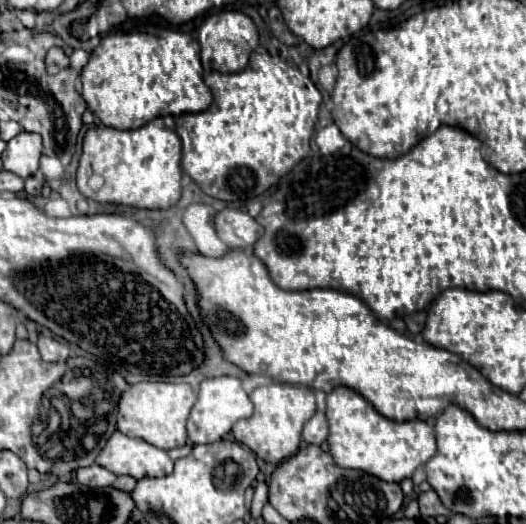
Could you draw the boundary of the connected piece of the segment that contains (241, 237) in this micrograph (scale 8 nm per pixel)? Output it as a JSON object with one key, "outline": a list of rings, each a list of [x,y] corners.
{"outline":[[[223,208],[221,212],[217,212],[215,230],[217,236],[233,250],[253,246],[263,232],[247,212],[241,212],[237,208]]]}

